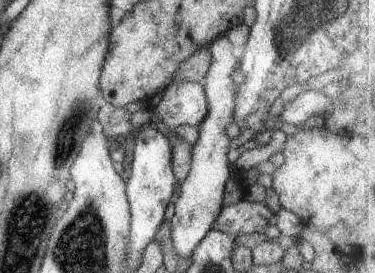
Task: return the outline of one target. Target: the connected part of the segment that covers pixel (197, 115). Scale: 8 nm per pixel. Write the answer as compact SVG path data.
M175 80L162 91L162 99L153 109L155 117L165 123L167 129L174 130L179 125L199 125L207 115L208 101L204 87L199 82Z

